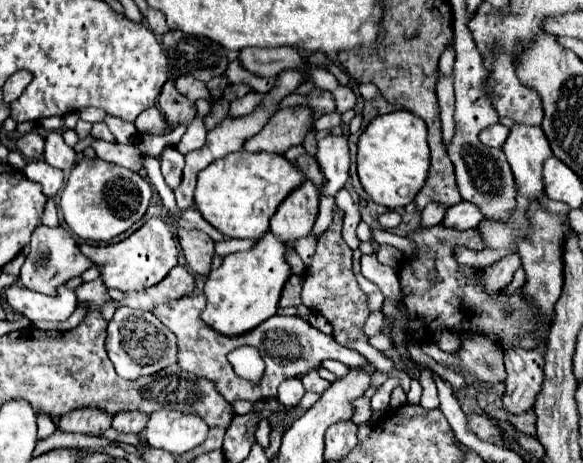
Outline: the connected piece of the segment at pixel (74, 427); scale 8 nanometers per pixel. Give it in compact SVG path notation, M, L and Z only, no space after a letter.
M76 410L76 414L68 414L68 418L60 418L58 428L62 432L80 432L86 436L102 436L110 430L112 418L102 410Z

